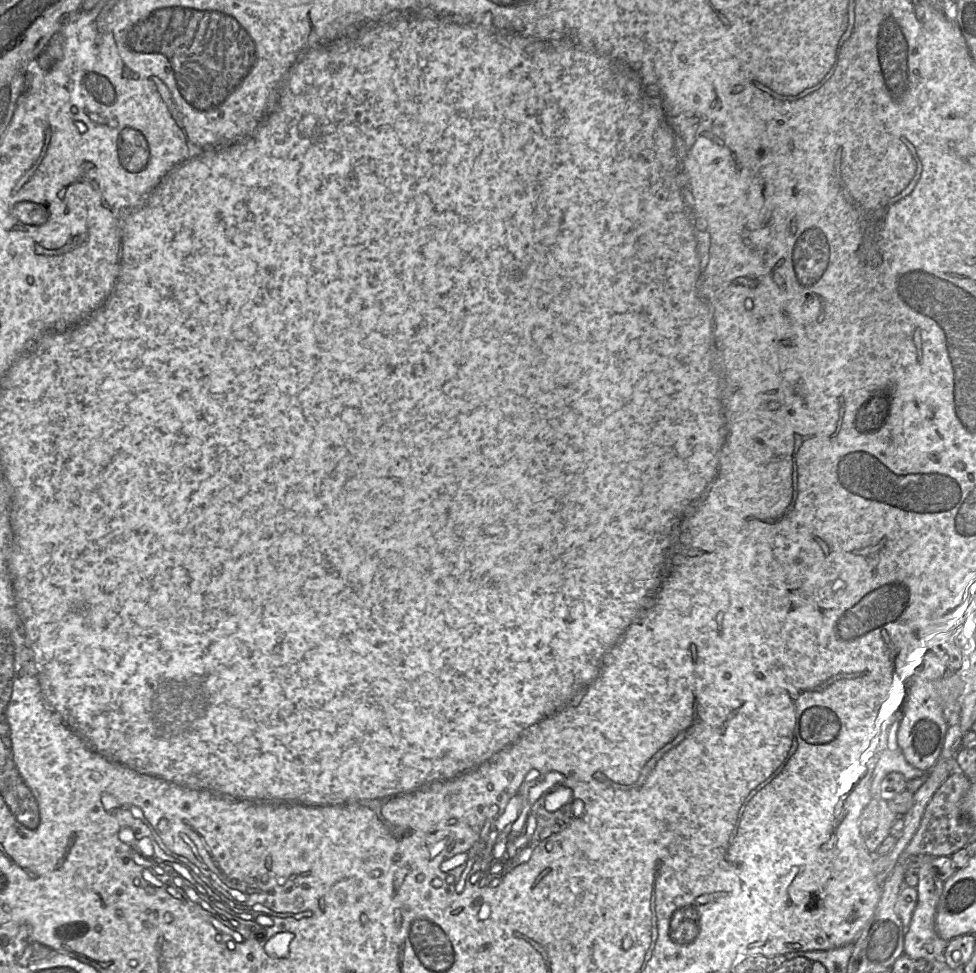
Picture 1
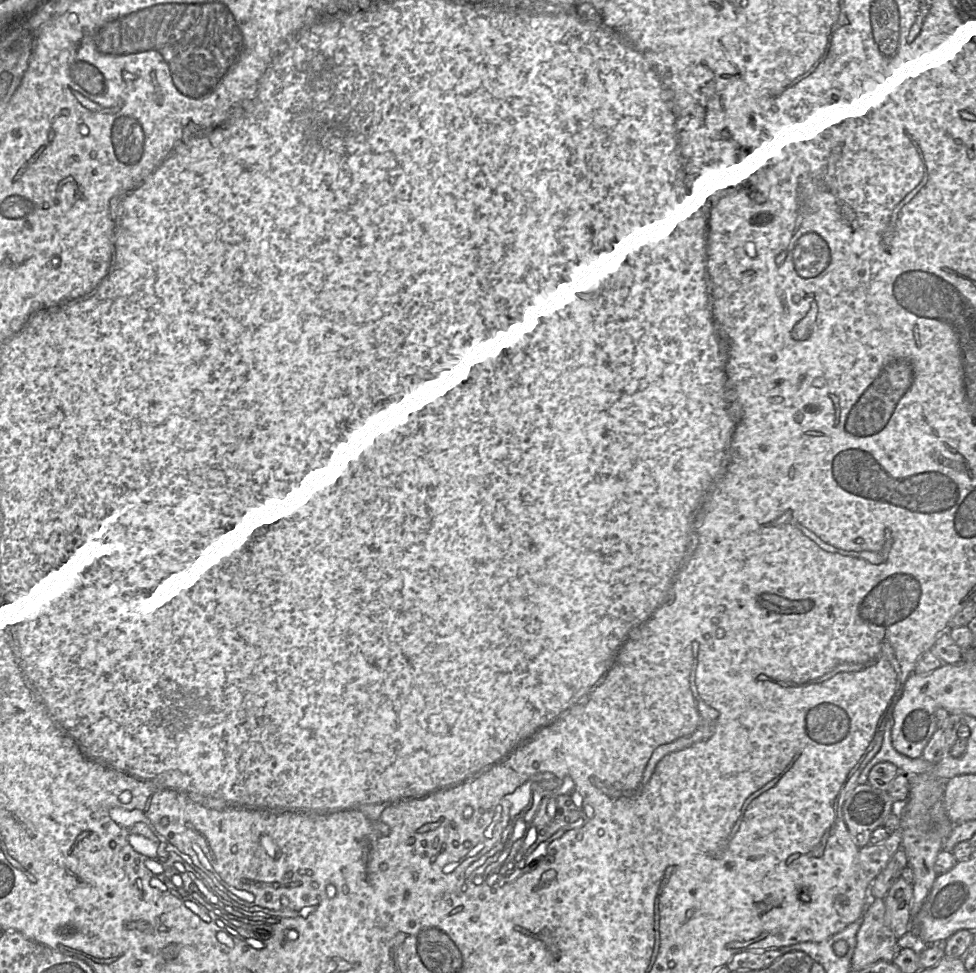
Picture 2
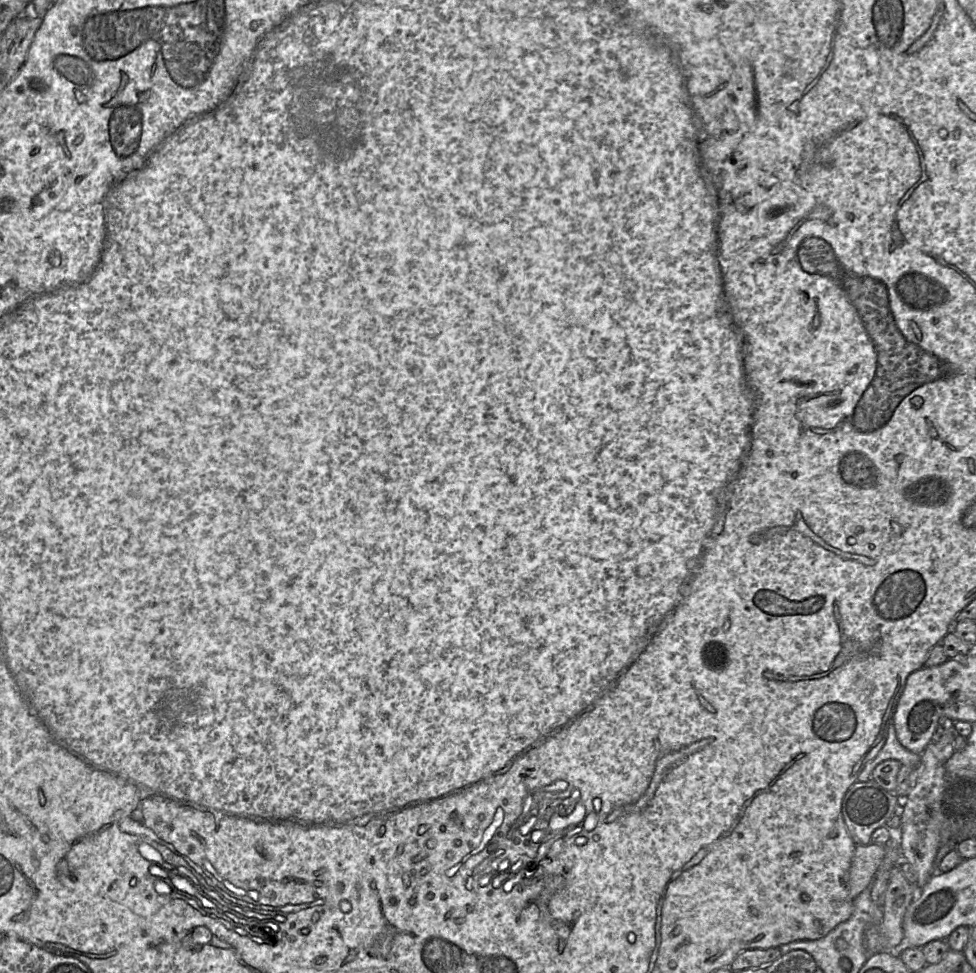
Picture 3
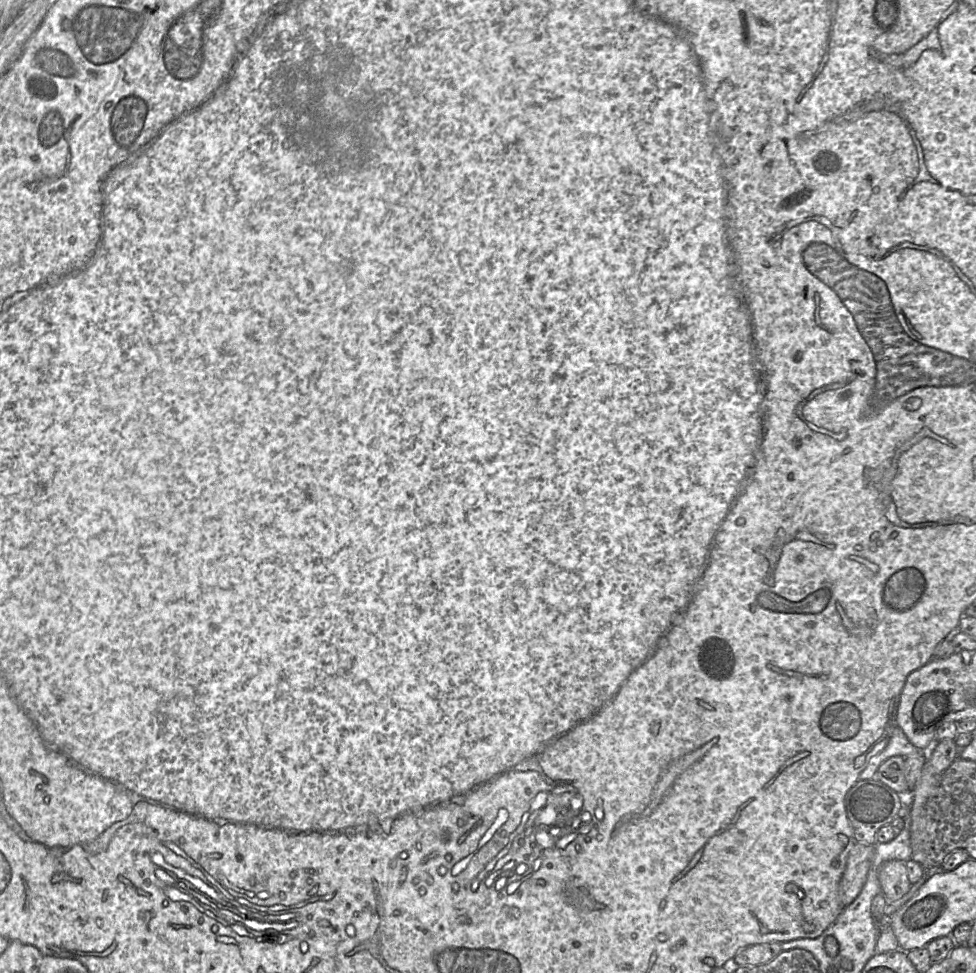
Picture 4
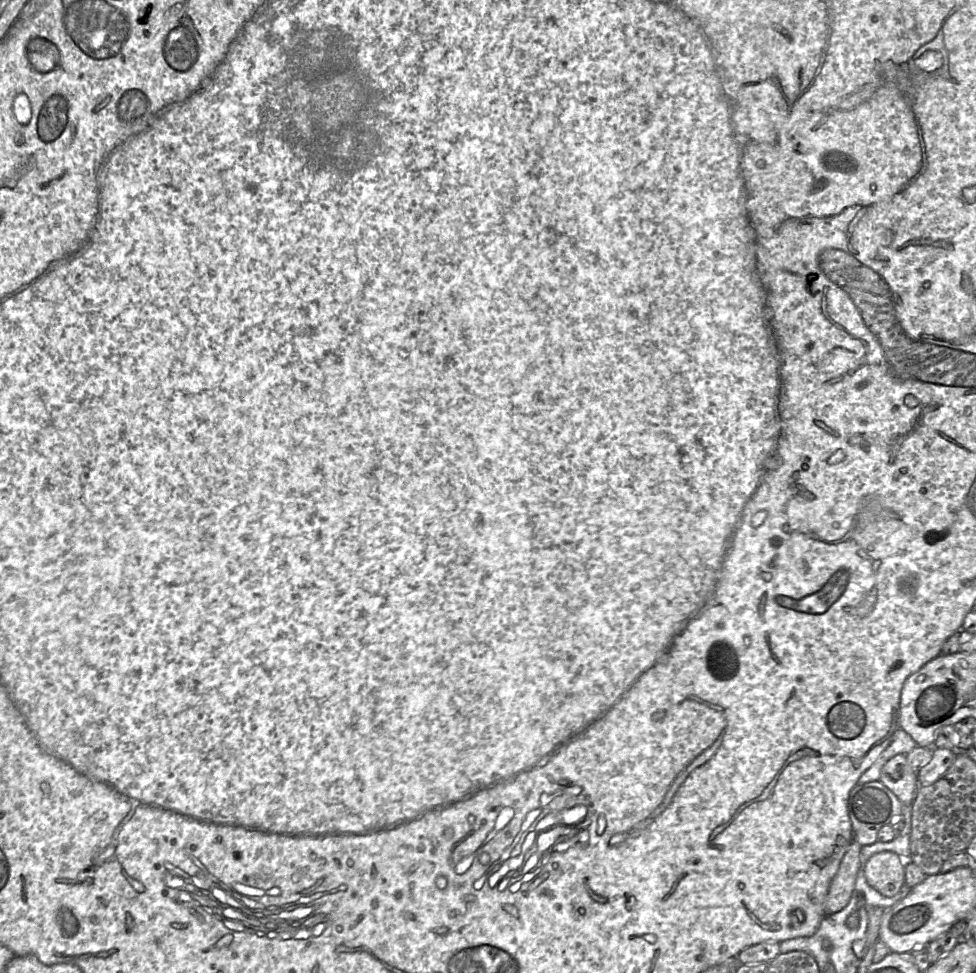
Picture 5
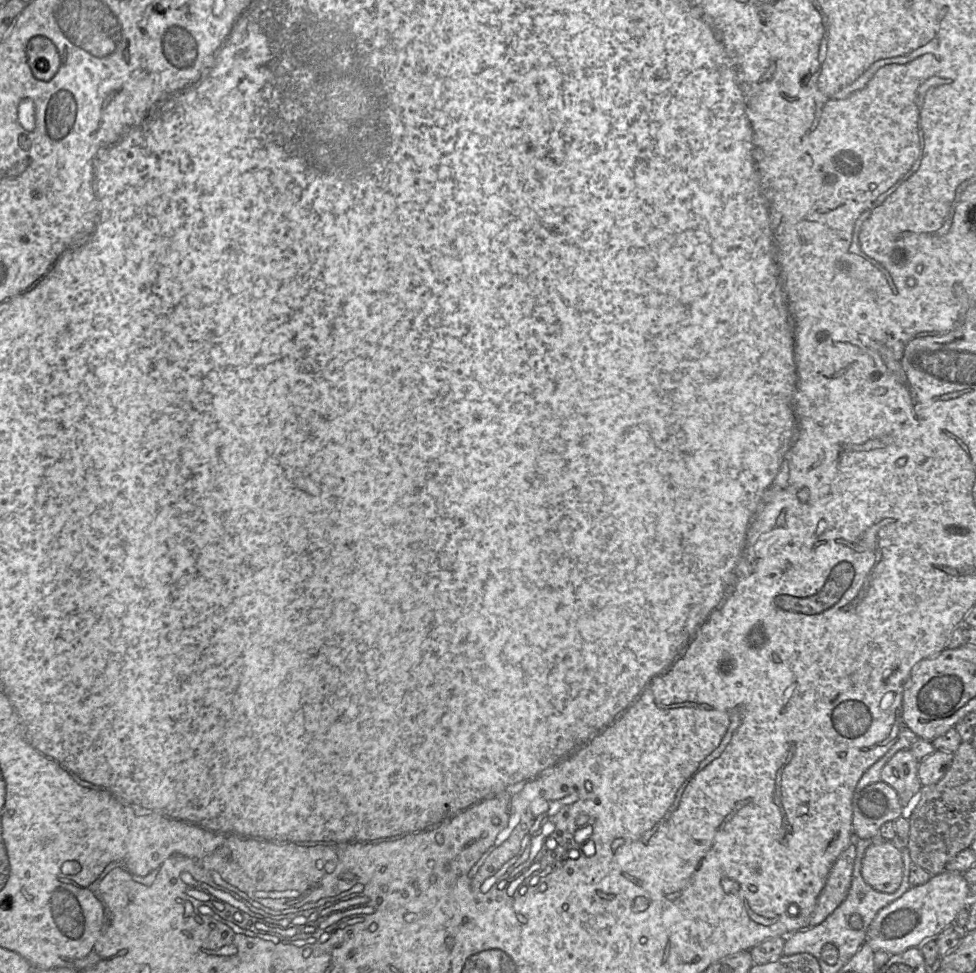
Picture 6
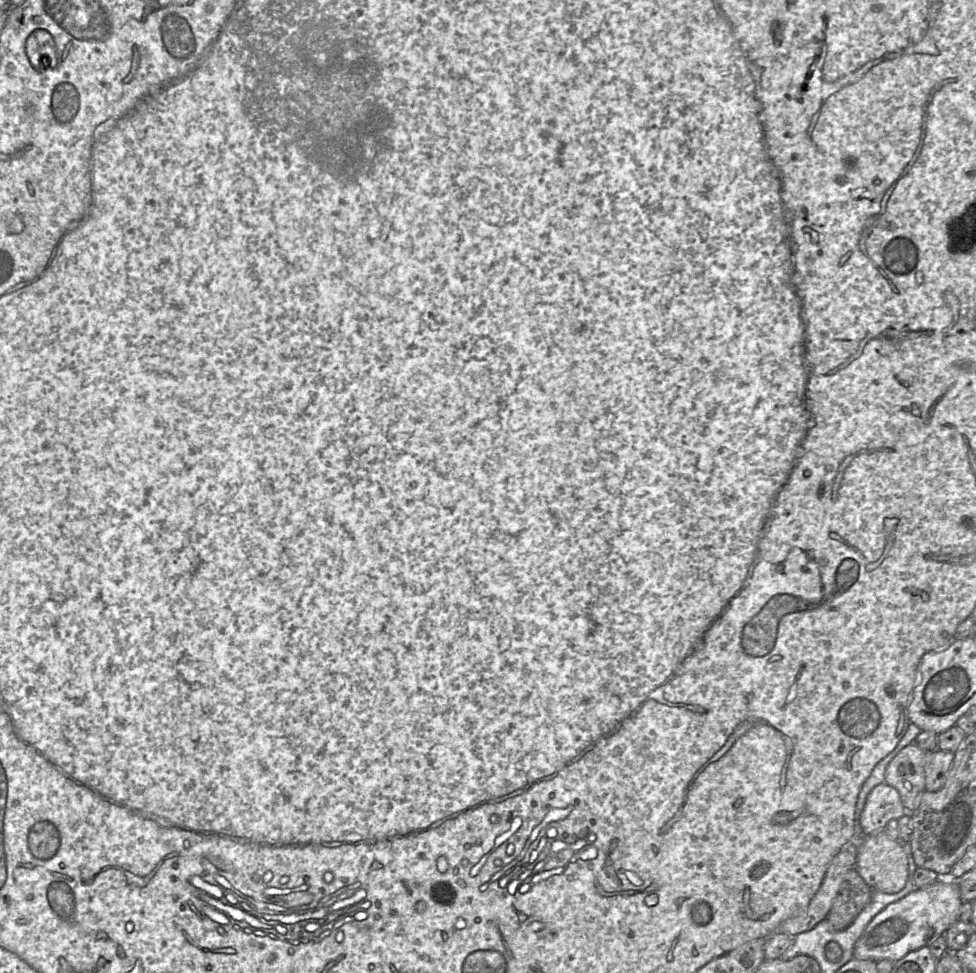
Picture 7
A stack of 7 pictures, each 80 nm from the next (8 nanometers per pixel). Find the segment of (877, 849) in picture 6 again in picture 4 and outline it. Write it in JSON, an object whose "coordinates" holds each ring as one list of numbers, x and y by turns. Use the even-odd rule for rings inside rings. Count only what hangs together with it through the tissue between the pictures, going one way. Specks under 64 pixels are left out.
{"coordinates":[[890,860,882,864,878,871,882,893,888,902,893,903,902,898,911,888,905,863]]}

